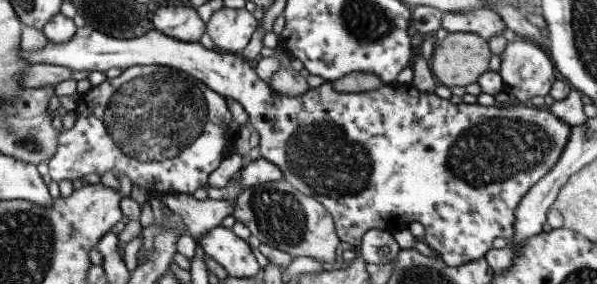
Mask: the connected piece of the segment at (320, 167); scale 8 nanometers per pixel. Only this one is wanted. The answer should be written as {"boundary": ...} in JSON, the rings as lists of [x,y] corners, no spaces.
{"boundary":[[[86,23],[86,25],[76,28],[74,35],[64,43],[54,43],[47,39],[44,48],[39,51],[24,52],[19,47],[18,56],[20,56],[22,61],[26,61],[26,63],[31,65],[56,65],[58,67],[66,67],[66,69],[70,69],[73,72],[106,72],[110,68],[128,69],[128,67],[150,65],[169,66],[184,71],[190,74],[192,78],[198,79],[210,91],[214,91],[224,98],[234,99],[242,107],[250,119],[251,127],[255,129],[259,136],[259,156],[270,163],[276,164],[276,167],[280,168],[285,182],[288,182],[290,186],[300,191],[304,196],[318,201],[328,211],[332,216],[336,237],[340,241],[346,241],[355,249],[361,244],[362,234],[369,229],[386,230],[393,234],[396,231],[406,229],[411,221],[418,221],[426,230],[423,238],[424,243],[448,267],[458,267],[475,259],[484,258],[485,253],[492,248],[492,240],[495,237],[503,237],[506,240],[510,239],[513,234],[513,211],[516,209],[516,205],[518,205],[520,199],[524,197],[524,193],[530,189],[531,185],[535,184],[552,169],[552,166],[558,161],[564,146],[568,142],[568,134],[570,134],[570,127],[564,125],[562,119],[558,119],[552,113],[548,113],[549,111],[545,107],[529,109],[528,107],[517,106],[499,109],[495,106],[482,107],[482,105],[466,105],[466,103],[462,102],[459,105],[452,105],[448,99],[440,99],[435,94],[420,93],[411,83],[394,84],[392,86],[383,85],[380,89],[372,89],[372,91],[346,94],[336,93],[328,82],[324,82],[319,87],[308,89],[302,96],[278,96],[276,92],[272,92],[268,83],[258,78],[254,71],[254,62],[234,55],[214,53],[214,51],[204,48],[200,42],[184,42],[183,40],[168,37],[156,30],[147,31],[144,35],[136,36],[135,38],[116,39],[96,31],[93,26]]]}

